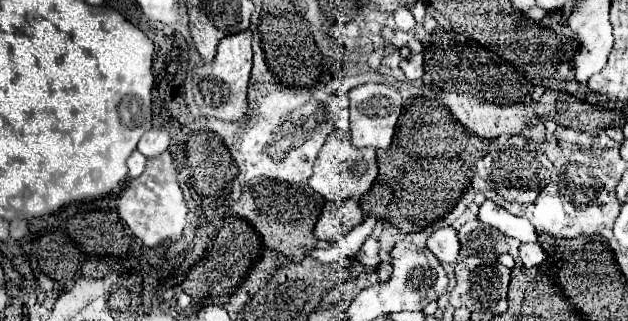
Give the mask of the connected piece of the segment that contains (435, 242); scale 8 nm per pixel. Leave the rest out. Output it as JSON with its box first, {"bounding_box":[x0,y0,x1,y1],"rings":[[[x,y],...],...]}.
{"bounding_box":[427,226,459,262],"rings":[[[445,226],[429,236],[427,248],[439,258],[439,262],[457,262],[459,256],[459,238],[455,228]]]}

